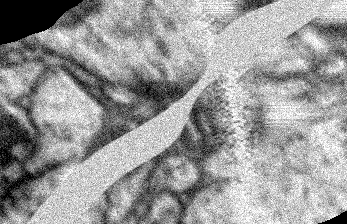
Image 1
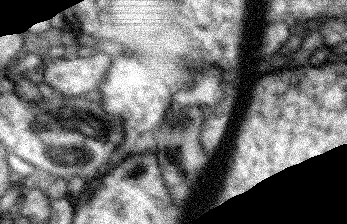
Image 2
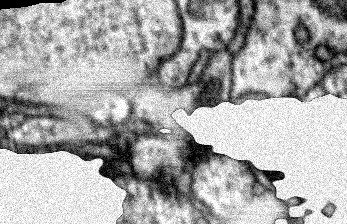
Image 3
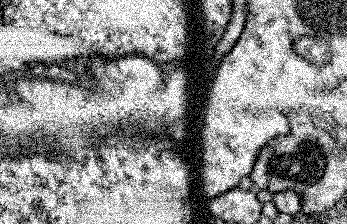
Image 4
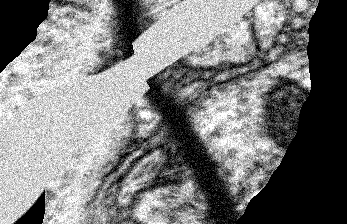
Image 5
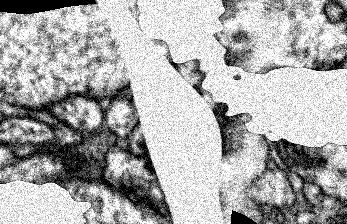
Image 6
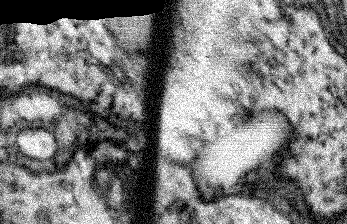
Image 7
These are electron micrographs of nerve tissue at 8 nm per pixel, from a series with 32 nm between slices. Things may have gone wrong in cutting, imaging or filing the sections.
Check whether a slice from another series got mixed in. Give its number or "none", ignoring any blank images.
7

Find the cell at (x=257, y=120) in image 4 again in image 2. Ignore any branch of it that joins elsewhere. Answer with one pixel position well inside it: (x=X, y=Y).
(x=140, y=96)

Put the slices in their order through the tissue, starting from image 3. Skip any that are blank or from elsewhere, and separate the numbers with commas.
3, 6, 2, 5, 1, 4

